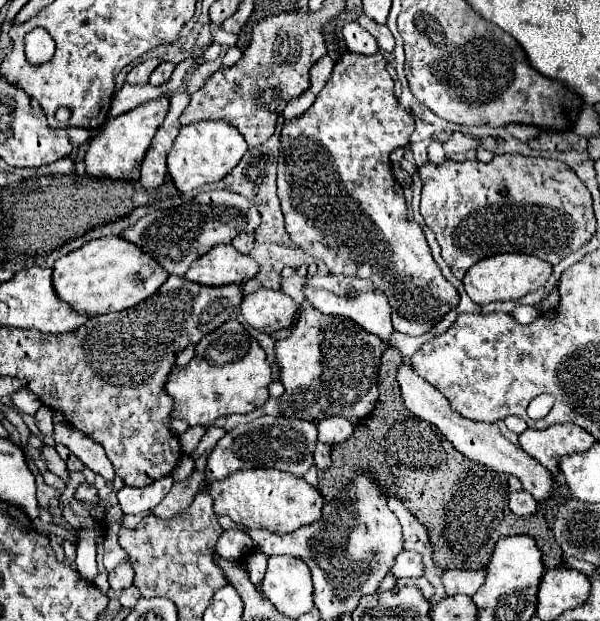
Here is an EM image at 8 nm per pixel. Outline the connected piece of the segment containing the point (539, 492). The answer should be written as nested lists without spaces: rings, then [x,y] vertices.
[[[402,363],[398,373],[396,373],[396,381],[400,385],[400,393],[404,399],[404,405],[408,411],[412,411],[416,417],[432,423],[438,427],[438,431],[454,445],[456,451],[460,451],[462,455],[466,455],[472,461],[478,461],[494,471],[502,471],[502,473],[510,473],[516,475],[522,481],[522,487],[526,493],[530,493],[534,499],[544,501],[546,497],[550,497],[556,489],[558,483],[554,479],[550,479],[550,471],[546,467],[542,467],[536,459],[530,459],[530,455],[526,455],[520,447],[512,445],[496,425],[492,423],[478,423],[472,419],[466,419],[462,415],[458,415],[454,409],[450,409],[448,399],[434,389],[434,385],[426,383],[422,377],[418,377],[414,373],[414,369],[410,367],[410,363]]]

